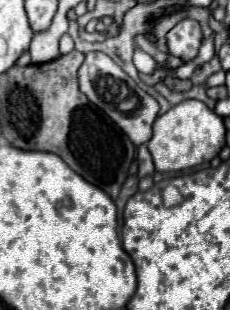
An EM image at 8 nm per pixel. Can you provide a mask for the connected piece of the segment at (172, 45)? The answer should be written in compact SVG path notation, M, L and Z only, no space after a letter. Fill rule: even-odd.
M180 19L168 33L166 33L166 45L168 53L174 57L180 57L182 61L192 61L198 55L202 43L202 29L198 21L194 19Z

